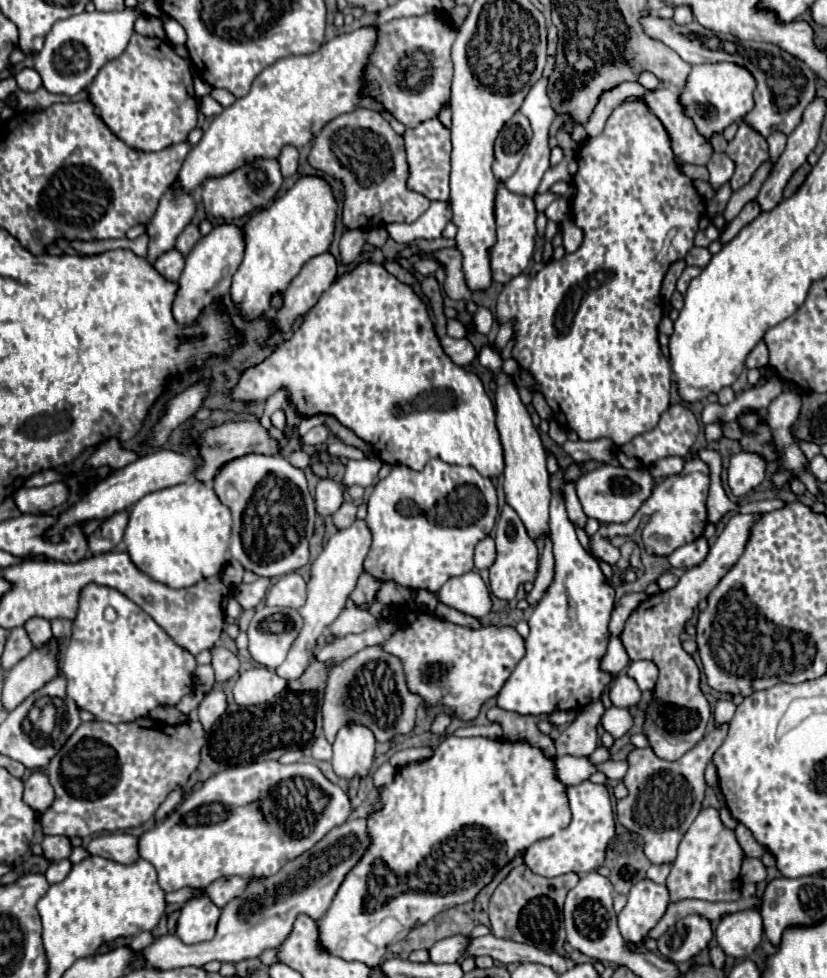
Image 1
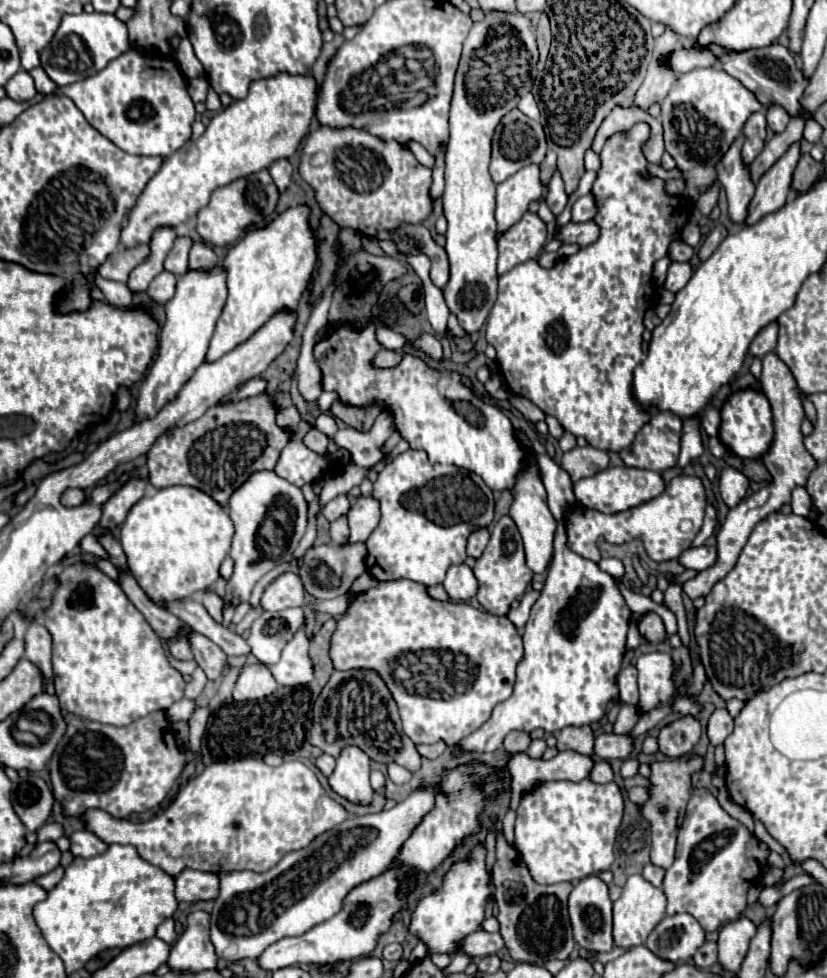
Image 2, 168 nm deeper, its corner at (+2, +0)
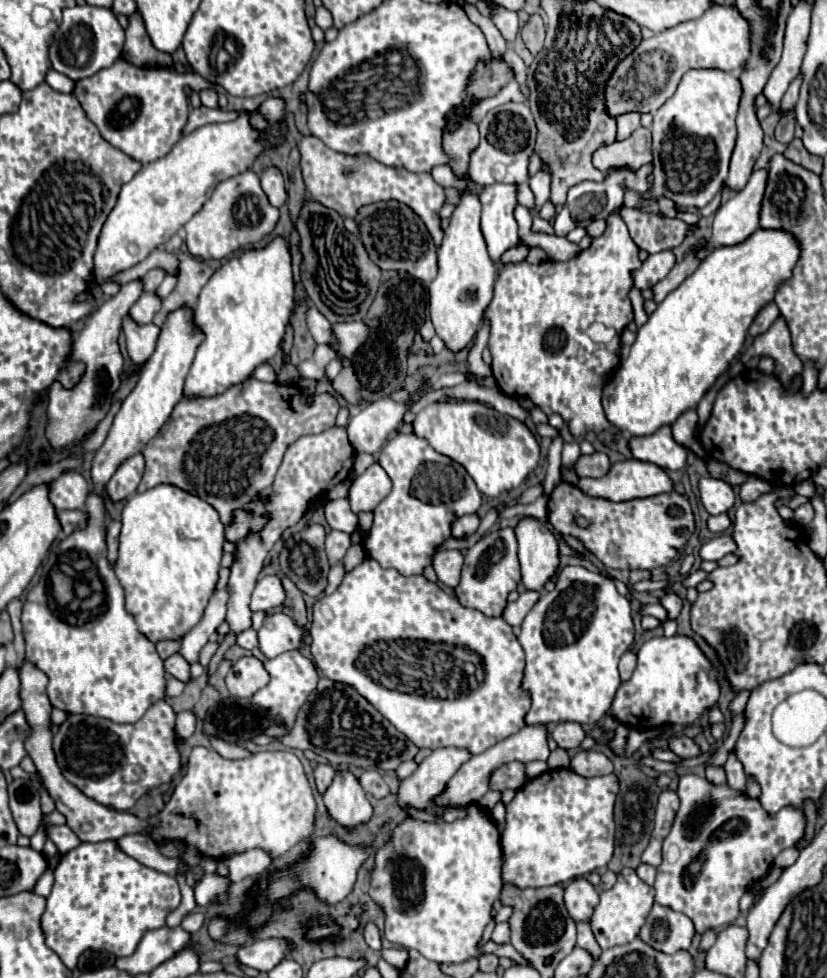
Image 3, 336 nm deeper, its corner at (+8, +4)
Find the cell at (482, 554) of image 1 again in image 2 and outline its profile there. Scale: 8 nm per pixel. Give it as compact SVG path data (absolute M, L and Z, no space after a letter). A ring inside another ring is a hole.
M480 528L480 530L472 532L470 538L468 538L468 556L480 558L484 548L486 548L486 544L488 544L488 540L490 540L490 534L488 534L486 528Z

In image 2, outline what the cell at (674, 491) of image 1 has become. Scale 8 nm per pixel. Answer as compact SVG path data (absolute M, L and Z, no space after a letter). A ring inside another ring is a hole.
M676 476L670 482L670 494L662 492L650 502L644 502L636 508L630 508L620 514L602 514L596 510L574 506L568 510L566 522L568 522L568 548L580 556L592 556L598 558L598 550L594 552L594 544L600 536L604 536L610 544L624 544L634 538L642 538L646 542L646 554L656 560L674 560L678 554L692 546L694 536L702 528L704 520L704 508L706 508L706 492L698 476Z

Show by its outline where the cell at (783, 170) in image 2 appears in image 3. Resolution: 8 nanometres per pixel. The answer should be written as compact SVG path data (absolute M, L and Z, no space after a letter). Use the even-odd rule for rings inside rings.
M766 168L762 170L756 170L748 184L734 196L730 198L728 202L724 202L718 210L716 210L716 218L714 218L714 226L712 226L712 236L706 240L704 246L696 248L694 256L698 260L704 260L712 250L720 248L720 246L734 246L734 244L740 244L744 240L748 240L756 230L758 230L758 222L760 222L760 204L762 204L762 196L764 196L764 188L766 188Z

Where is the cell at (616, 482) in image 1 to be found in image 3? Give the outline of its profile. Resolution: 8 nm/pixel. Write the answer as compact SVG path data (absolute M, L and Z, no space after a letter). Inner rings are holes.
M624 460L624 462L614 464L604 478L580 478L578 488L594 498L608 498L614 502L624 502L624 500L648 498L648 496L672 492L674 482L666 474L666 470L660 466L652 466L650 462L640 462L640 460Z

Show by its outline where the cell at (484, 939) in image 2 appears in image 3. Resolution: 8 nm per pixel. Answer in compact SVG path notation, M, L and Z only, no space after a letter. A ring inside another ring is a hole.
M498 922L496 928L494 928L494 934L492 934L492 940L494 942L510 942L510 926L508 922Z

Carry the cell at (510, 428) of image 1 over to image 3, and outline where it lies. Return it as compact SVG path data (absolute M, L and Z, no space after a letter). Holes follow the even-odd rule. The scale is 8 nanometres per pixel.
M524 518L516 526L522 582L528 590L542 592L544 584L560 570L560 550L550 530L536 518Z

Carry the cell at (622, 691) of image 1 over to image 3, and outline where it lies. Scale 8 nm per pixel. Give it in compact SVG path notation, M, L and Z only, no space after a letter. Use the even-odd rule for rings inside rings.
M628 650L628 652L620 658L620 678L622 678L622 682L626 682L626 680L632 676L634 668L636 668L636 654L634 654L632 650Z

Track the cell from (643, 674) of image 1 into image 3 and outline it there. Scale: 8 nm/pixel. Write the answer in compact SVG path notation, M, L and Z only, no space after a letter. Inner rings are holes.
M690 636L650 638L638 650L638 664L628 682L622 682L608 714L636 730L652 730L664 724L696 724L720 696L718 674Z

